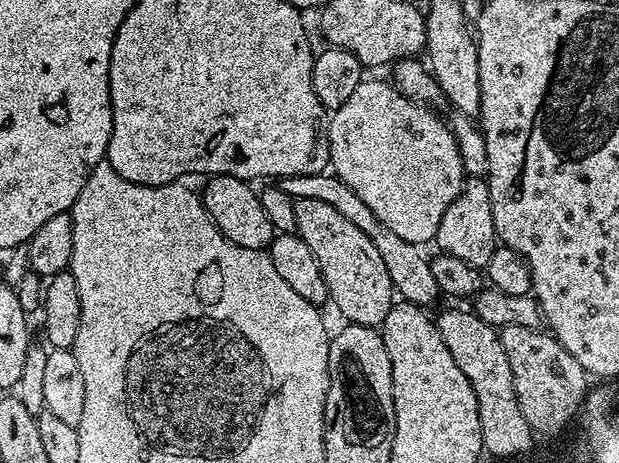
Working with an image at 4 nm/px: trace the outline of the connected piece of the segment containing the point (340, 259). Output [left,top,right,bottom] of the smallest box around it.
[294,199,394,327]

